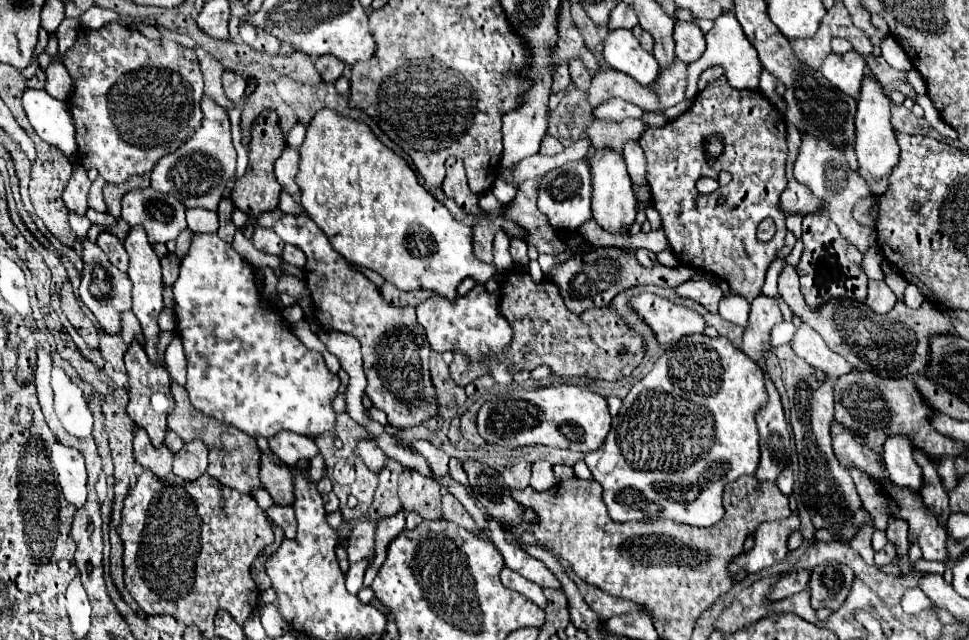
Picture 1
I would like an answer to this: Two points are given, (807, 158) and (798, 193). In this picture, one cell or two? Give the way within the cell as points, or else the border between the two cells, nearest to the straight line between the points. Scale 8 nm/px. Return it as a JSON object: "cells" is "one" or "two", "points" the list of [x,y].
{"cells":"two","points":[[793,171],[798,182],[807,186],[814,196],[821,198],[821,201],[825,202],[824,211]]}

